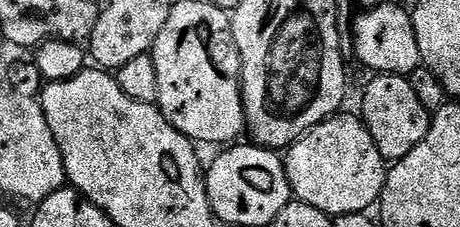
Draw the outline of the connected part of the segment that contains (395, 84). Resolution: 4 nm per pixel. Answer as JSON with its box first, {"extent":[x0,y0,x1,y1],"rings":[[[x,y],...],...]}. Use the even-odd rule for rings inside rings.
{"extent":[359,73,430,162],"rings":[[[387,73],[372,78],[374,81],[365,89],[361,97],[359,116],[365,122],[371,139],[375,139],[375,147],[379,147],[379,155],[386,162],[402,161],[423,139],[429,130],[430,110],[419,103],[415,96],[415,87],[411,87],[408,76]]]}

